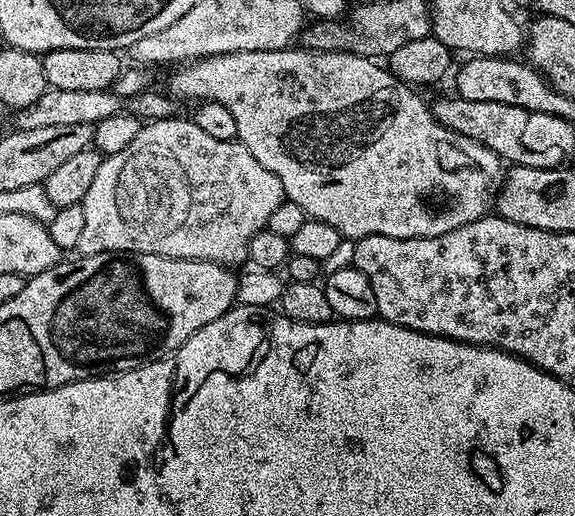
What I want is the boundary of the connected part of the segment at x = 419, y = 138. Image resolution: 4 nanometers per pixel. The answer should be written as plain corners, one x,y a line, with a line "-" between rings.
289,47
278,51
242,51
241,53
223,53
217,57
202,57
198,61
181,64
173,68
168,77
167,92
173,98
196,97
195,99
211,99
222,103
234,115
234,123
238,126
238,140
274,175
278,175
278,183
282,183
282,191
287,200
298,203
306,216
314,221
330,223
341,238
382,235
393,236
396,240
418,239
419,237
436,237
446,235
466,223
474,223
489,212
490,202
500,191
500,182
506,172
505,162
501,161
490,147
478,143
474,139
466,139
466,135
458,135
442,127
432,114
429,102
419,97
413,86
394,76
379,60
363,57
350,52
320,53
318,50
305,47

